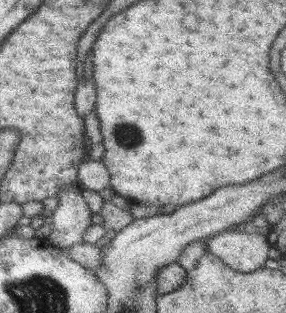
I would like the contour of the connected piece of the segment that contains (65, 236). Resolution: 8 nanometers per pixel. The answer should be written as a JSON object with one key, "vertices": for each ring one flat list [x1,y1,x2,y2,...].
{"vertices":[[65,186,56,198,58,205,50,212,54,227,46,240,65,250,84,241,82,236,93,224,90,220,92,212,84,200,81,187]]}

